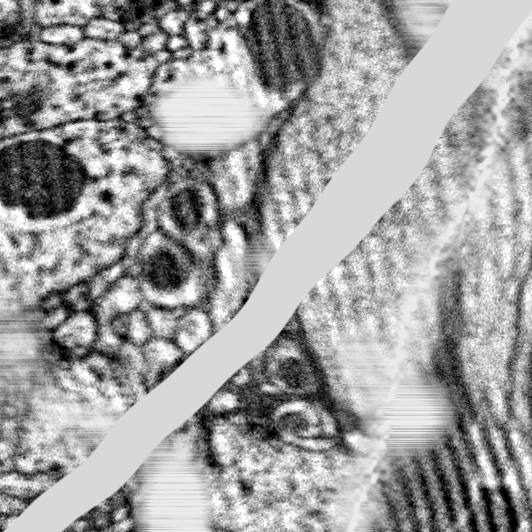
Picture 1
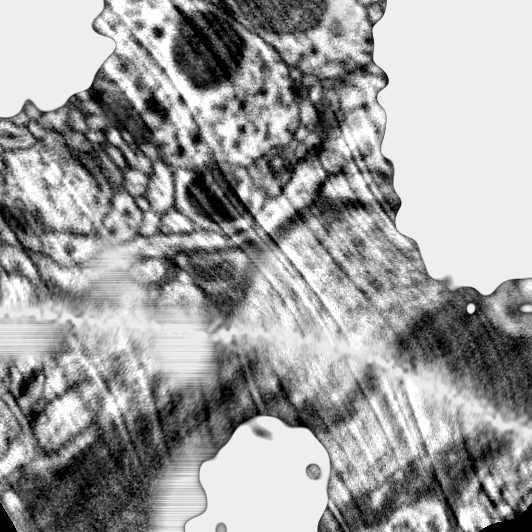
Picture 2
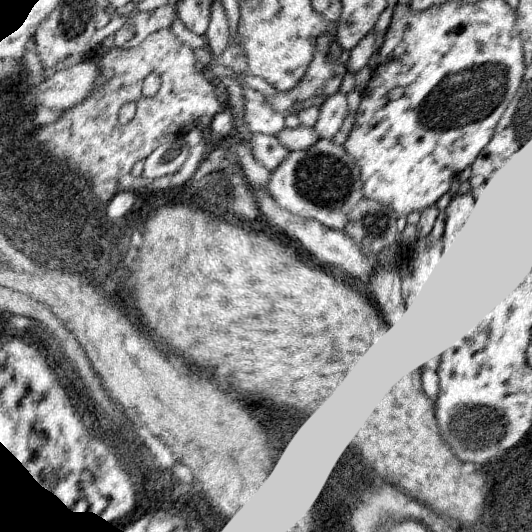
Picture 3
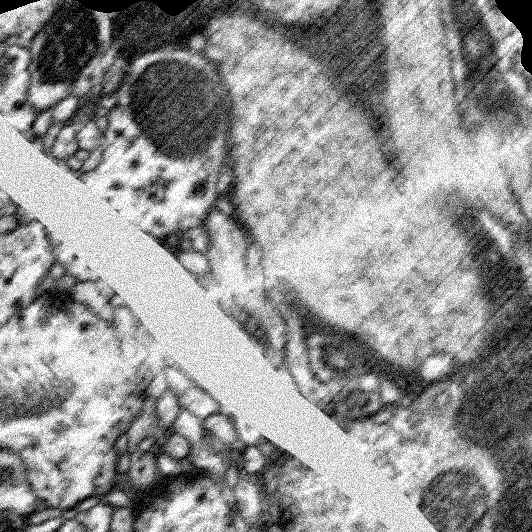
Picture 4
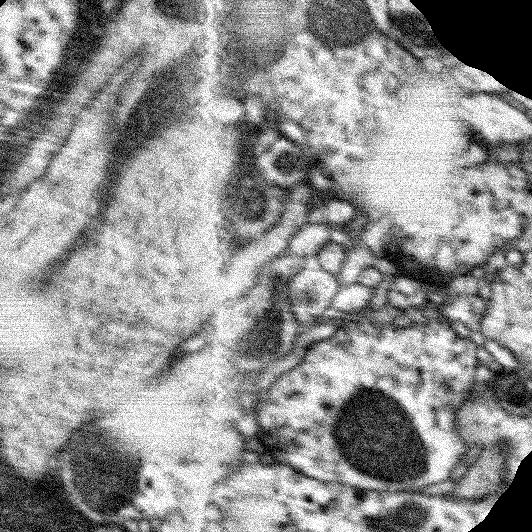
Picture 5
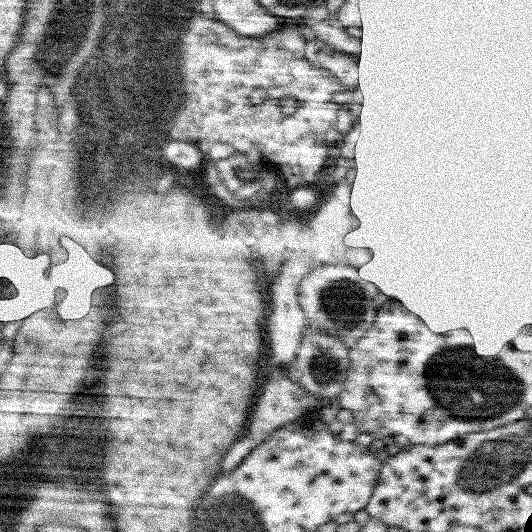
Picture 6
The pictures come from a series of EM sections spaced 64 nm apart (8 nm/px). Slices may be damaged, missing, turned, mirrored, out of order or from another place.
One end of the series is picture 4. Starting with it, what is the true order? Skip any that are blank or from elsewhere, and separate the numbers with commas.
4, 5, 1, 6, 3, 2

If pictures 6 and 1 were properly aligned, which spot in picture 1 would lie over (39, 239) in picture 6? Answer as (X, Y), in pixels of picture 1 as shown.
(514, 332)

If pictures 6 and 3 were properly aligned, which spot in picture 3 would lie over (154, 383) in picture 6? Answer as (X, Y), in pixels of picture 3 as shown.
(314, 374)

